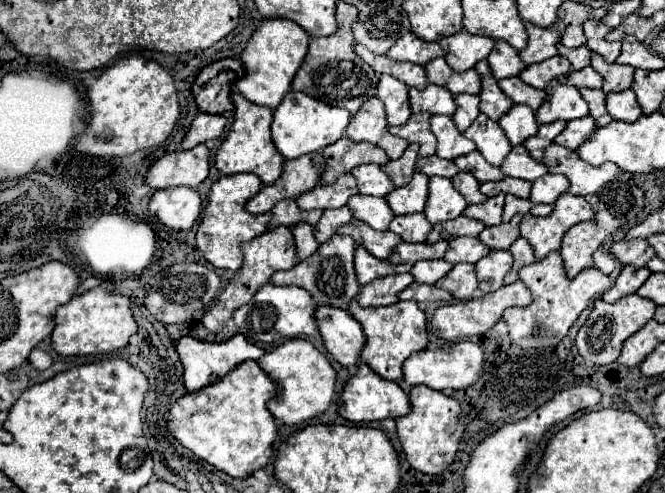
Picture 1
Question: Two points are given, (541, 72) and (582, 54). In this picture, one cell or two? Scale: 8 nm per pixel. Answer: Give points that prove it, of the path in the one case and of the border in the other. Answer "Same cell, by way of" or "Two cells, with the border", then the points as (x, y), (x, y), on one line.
Two cells, with the border (558, 53), (561, 56), (567, 57), (567, 60), (569, 60), (569, 62), (571, 63), (572, 71)

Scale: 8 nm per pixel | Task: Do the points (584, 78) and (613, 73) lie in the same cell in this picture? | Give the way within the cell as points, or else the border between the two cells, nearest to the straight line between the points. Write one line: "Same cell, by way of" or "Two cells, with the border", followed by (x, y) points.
Two cells, with the border (590, 65), (604, 78), (604, 84), (602, 89)

